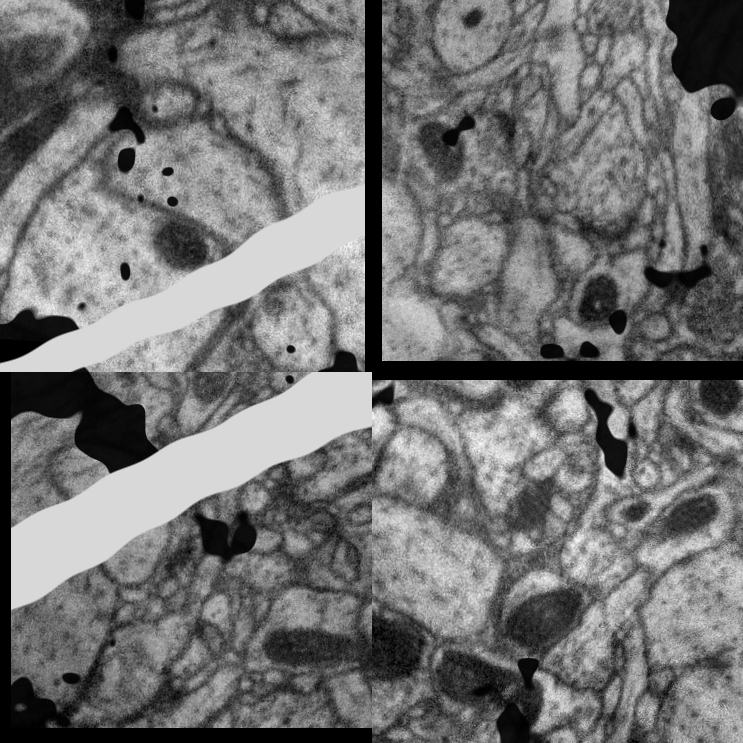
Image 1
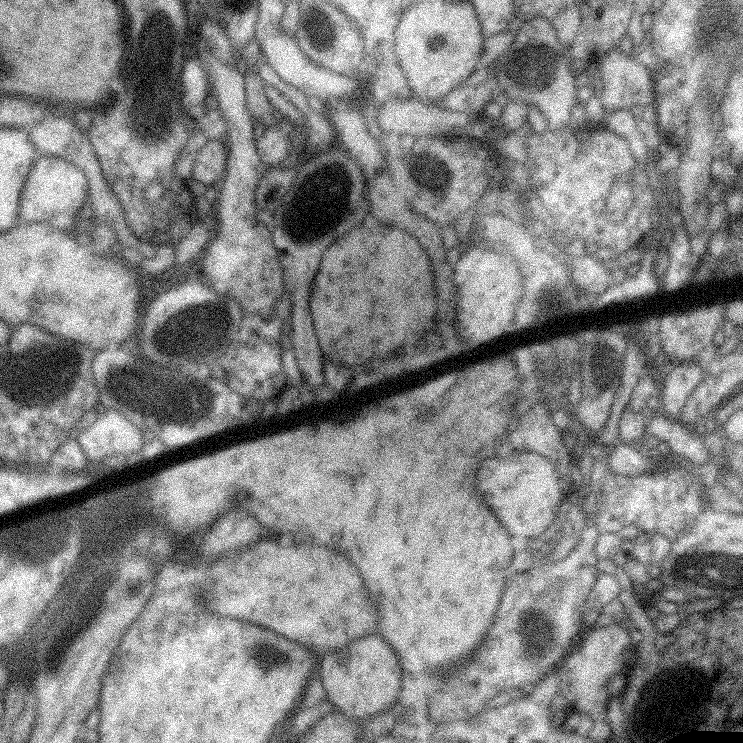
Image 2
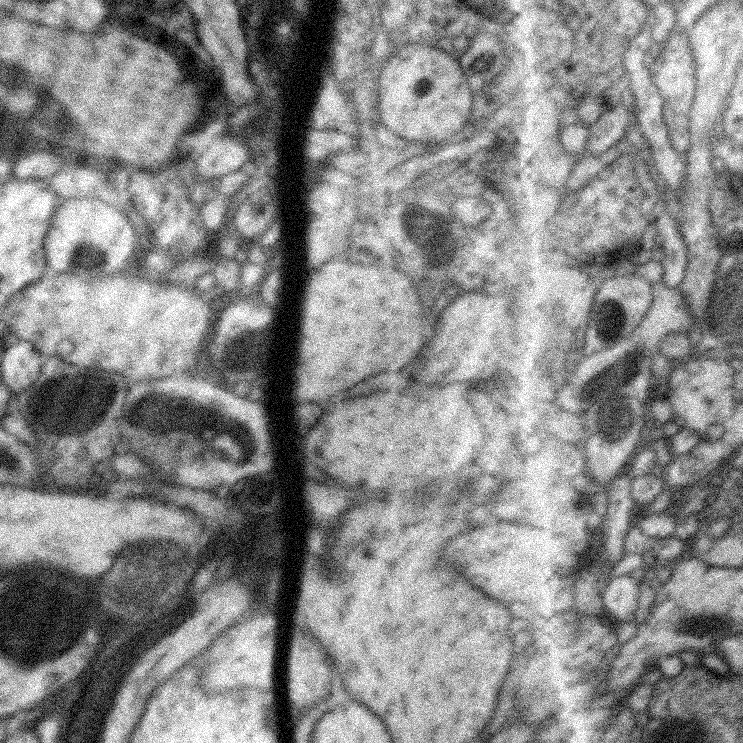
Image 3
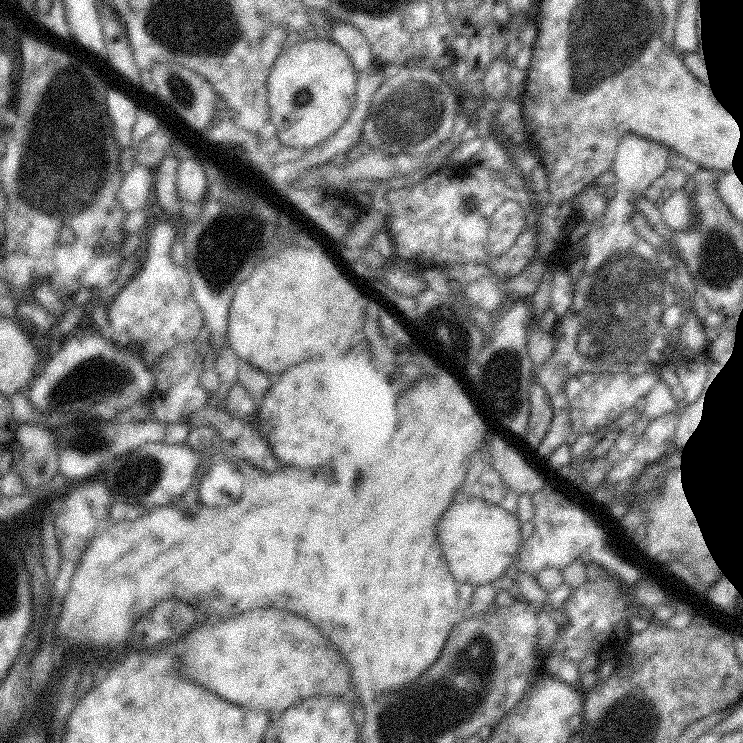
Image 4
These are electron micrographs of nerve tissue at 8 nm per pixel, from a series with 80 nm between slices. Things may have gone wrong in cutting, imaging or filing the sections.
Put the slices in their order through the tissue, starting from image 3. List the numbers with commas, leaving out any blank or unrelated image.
3, 1, 2, 4

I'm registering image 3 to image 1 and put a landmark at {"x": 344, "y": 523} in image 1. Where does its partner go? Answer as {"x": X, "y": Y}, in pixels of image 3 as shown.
{"x": 738, "y": 492}

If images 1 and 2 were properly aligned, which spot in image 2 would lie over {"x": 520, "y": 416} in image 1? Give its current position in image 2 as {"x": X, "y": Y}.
{"x": 145, "y": 120}

